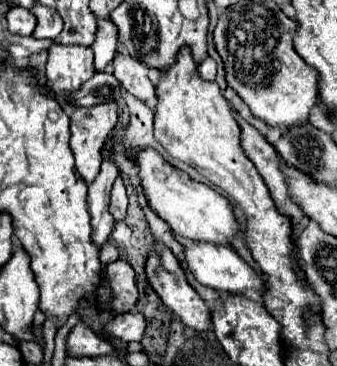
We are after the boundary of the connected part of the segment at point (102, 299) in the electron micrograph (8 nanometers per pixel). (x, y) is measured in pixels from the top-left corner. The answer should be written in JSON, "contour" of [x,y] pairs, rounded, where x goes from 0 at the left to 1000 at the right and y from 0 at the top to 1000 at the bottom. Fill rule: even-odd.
{"contour":[[[341,710],[312,732],[312,770],[288,787],[288,831],[300,842],[323,842],[341,858],[395,847],[407,825],[407,781],[395,732],[365,716]]]}

